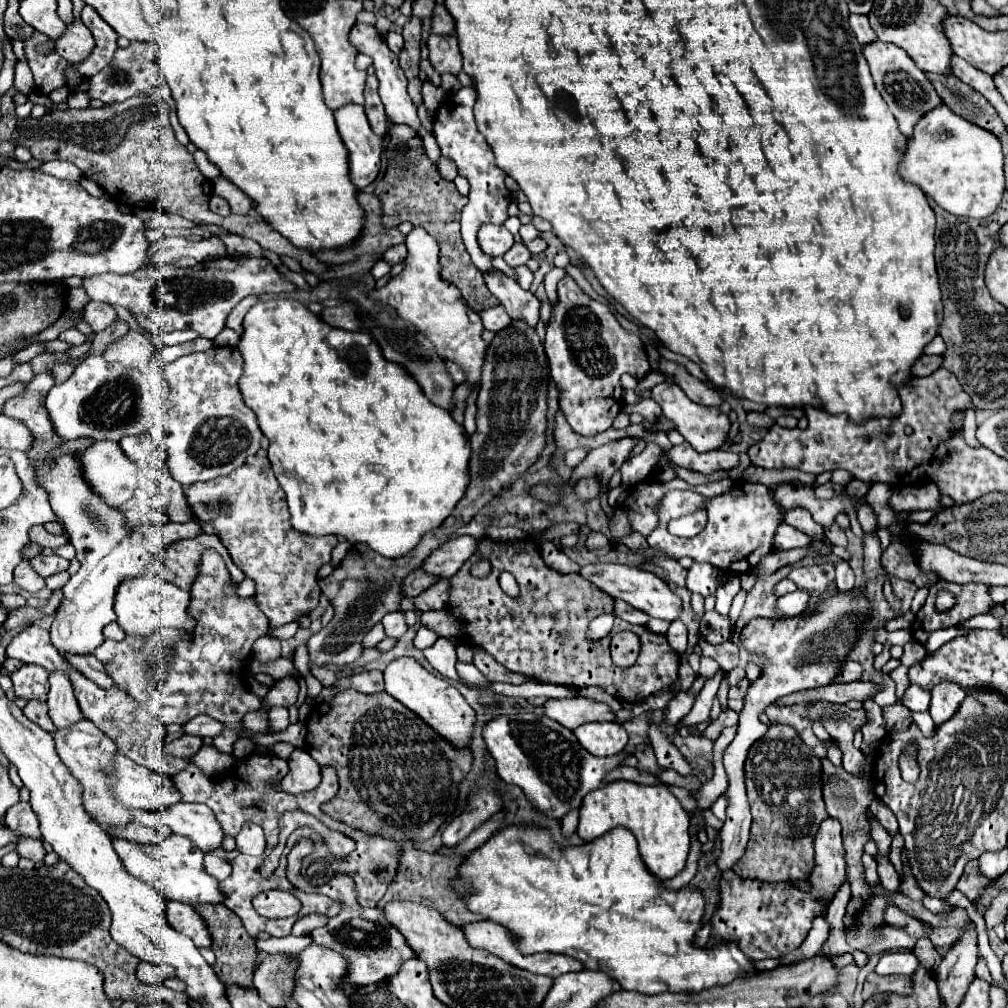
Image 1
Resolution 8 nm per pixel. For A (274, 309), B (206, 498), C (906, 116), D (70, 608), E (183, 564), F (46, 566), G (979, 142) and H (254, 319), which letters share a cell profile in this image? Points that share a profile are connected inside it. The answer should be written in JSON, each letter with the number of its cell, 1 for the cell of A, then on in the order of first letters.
{"A":1,"B":2,"C":3,"D":4,"E":5,"F":6,"G":7,"H":1}

